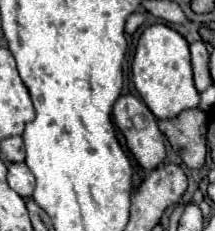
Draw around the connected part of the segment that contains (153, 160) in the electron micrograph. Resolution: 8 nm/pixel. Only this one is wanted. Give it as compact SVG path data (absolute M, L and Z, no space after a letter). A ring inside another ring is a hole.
M133 94L121 96L113 106L115 126L123 132L127 148L141 168L155 170L165 158L163 134L157 128L157 118L143 100Z

